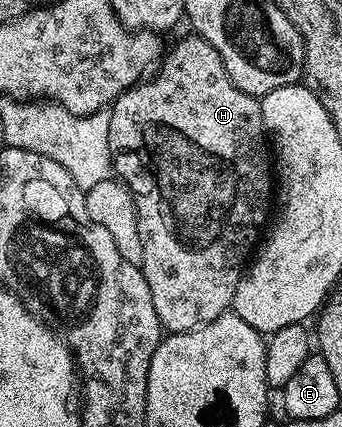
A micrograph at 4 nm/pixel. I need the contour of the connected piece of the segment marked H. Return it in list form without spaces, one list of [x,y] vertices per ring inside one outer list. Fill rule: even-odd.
[[[196,35],[188,36],[183,38],[170,53],[168,50],[164,54],[159,68],[152,76],[134,85],[126,93],[120,93],[109,109],[109,150],[113,160],[113,171],[120,180],[124,181],[129,188],[129,194],[133,196],[139,239],[143,239],[143,263],[139,268],[147,279],[147,287],[151,291],[151,303],[155,303],[155,315],[159,315],[162,330],[169,333],[191,331],[195,327],[211,323],[211,319],[219,319],[219,315],[223,315],[232,306],[237,284],[241,282],[243,270],[258,244],[257,232],[260,231],[265,216],[267,216],[266,221],[270,216],[271,194],[275,189],[275,181],[271,176],[271,153],[267,148],[265,120],[261,114],[260,100],[235,87],[235,83],[223,67],[223,59],[219,59],[219,51],[215,51],[211,43]]]

